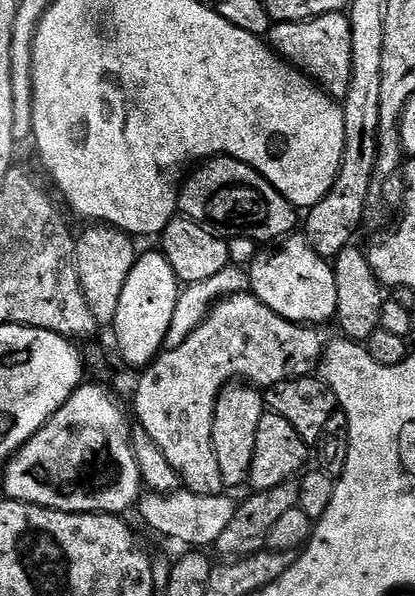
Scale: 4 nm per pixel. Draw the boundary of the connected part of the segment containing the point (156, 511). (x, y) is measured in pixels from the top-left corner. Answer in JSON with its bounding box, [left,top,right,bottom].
[136,489,238,549]

